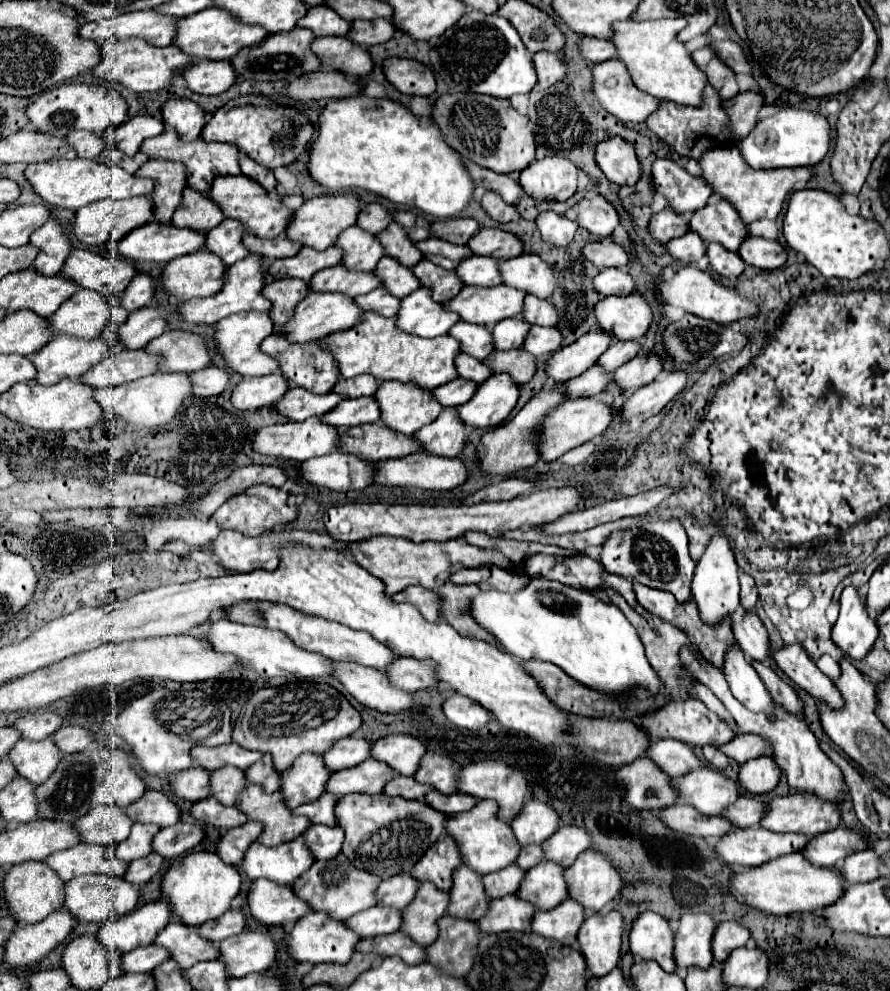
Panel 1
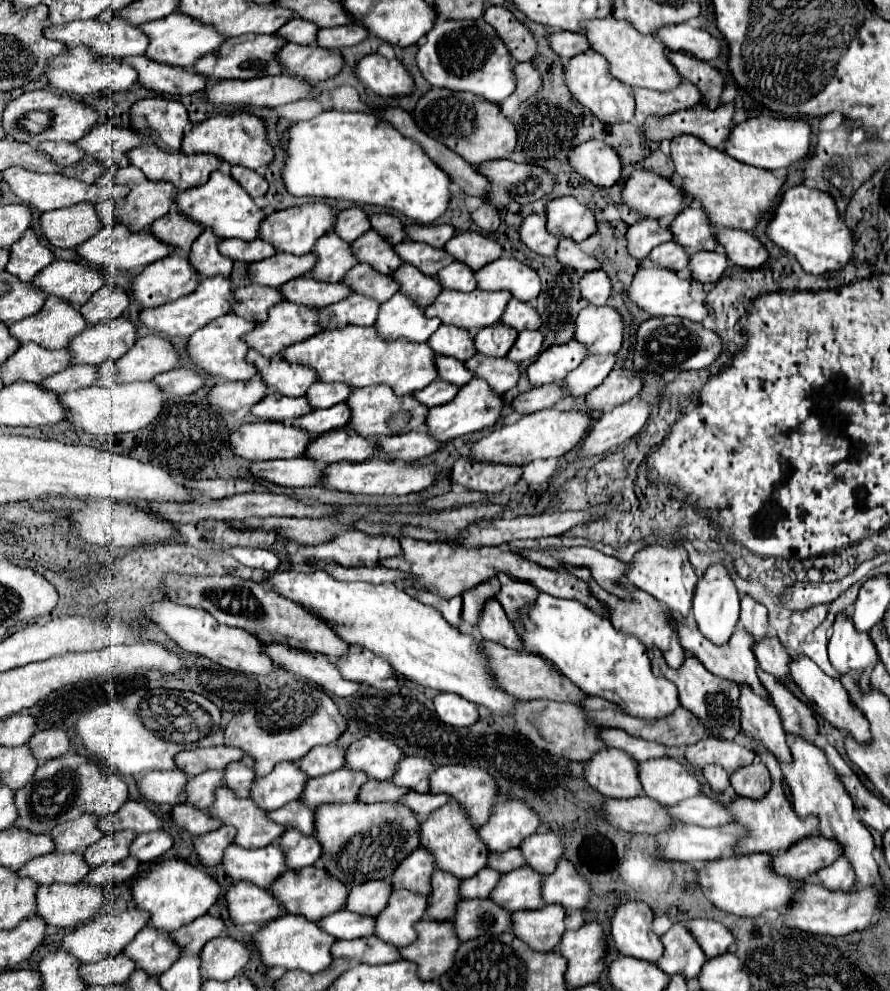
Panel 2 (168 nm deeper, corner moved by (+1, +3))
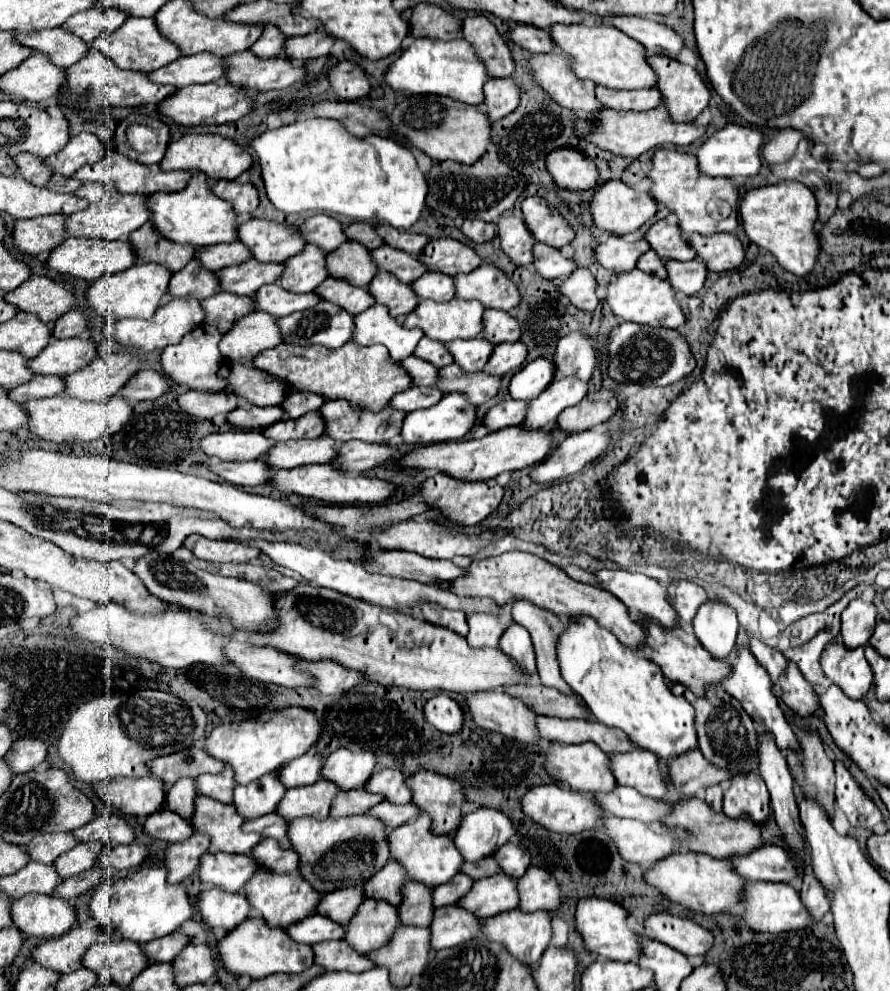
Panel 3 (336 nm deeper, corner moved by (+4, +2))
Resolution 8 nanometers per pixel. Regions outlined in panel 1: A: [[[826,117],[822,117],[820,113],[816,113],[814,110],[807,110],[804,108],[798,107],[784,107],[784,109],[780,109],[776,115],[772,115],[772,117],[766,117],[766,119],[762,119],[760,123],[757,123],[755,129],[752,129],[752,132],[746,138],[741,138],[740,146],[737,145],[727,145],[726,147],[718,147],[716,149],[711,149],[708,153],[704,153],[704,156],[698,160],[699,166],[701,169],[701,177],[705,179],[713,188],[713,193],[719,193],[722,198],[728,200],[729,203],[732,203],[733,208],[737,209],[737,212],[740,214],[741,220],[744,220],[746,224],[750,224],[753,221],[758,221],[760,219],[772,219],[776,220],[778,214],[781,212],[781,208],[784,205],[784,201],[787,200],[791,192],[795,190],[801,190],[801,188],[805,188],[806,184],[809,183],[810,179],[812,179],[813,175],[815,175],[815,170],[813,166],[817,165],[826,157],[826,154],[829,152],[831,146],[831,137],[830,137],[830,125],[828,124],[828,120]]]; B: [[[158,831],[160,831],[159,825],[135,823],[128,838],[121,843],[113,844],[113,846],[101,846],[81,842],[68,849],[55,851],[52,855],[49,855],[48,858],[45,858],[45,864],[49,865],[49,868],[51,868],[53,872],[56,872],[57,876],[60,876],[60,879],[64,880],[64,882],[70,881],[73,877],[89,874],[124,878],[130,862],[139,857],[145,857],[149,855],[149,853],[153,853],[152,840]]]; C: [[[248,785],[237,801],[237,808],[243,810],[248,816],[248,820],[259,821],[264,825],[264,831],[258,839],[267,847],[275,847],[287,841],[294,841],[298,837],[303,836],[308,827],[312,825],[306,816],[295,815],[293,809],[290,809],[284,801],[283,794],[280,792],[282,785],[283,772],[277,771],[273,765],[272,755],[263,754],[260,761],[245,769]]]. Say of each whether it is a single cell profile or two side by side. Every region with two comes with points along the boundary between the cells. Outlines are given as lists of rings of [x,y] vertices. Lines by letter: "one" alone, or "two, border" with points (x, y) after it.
A: two, border (739, 146), (743, 158), (753, 168), (812, 166)
B: two, border (111, 846), (108, 849), (111, 855), (129, 863)
C: two, border (251, 784), (259, 784), (265, 792), (279, 791)

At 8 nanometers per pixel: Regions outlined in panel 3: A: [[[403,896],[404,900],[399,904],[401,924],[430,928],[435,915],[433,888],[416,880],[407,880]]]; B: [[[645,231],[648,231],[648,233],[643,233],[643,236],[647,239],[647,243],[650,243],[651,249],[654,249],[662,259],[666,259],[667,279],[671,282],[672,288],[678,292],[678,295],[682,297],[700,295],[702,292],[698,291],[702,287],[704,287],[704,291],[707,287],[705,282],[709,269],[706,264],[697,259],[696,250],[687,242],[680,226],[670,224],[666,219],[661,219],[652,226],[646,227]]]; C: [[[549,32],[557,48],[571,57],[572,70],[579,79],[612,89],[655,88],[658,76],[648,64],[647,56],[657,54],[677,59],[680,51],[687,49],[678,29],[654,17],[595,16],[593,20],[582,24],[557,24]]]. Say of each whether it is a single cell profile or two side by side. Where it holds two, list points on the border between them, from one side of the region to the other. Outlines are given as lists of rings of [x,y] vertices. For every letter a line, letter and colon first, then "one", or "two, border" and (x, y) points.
A: one
B: two, border (696, 258), (684, 261), (666, 260)
C: two, border (593, 20), (611, 23), (632, 36), (643, 46), (647, 55)

